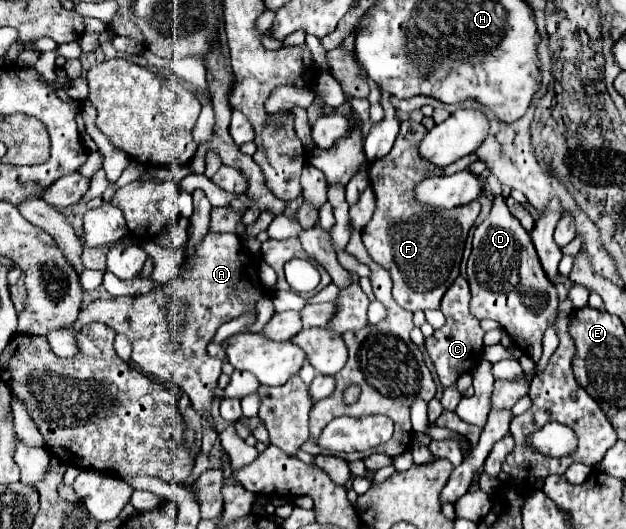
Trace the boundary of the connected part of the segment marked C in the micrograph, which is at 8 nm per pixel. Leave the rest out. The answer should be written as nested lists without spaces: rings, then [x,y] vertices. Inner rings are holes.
[[[458,276],[442,298],[442,312],[446,316],[446,324],[440,330],[434,330],[430,338],[426,338],[426,348],[436,366],[442,386],[452,386],[460,374],[472,370],[472,366],[478,364],[478,360],[482,358],[484,330],[480,328],[480,322],[470,314],[468,304],[470,304],[468,282],[462,276]]]

